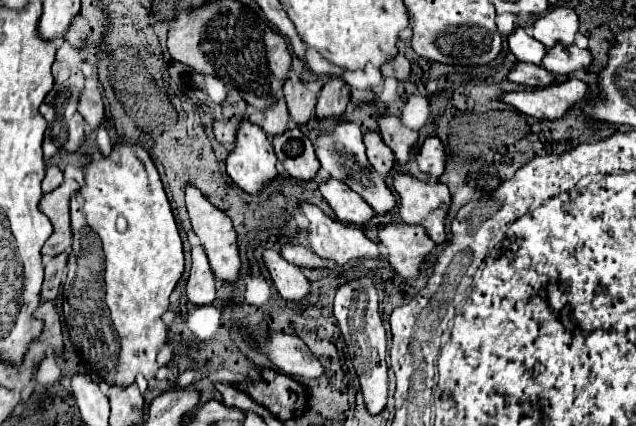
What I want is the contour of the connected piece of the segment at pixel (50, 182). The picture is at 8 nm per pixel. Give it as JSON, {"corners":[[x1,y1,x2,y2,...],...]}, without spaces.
{"corners":[[51,165,51,167,47,169,47,173,45,173,43,183,41,183,43,193,51,193,51,191,57,189,61,183,63,183,63,171,61,171,57,165]]}

